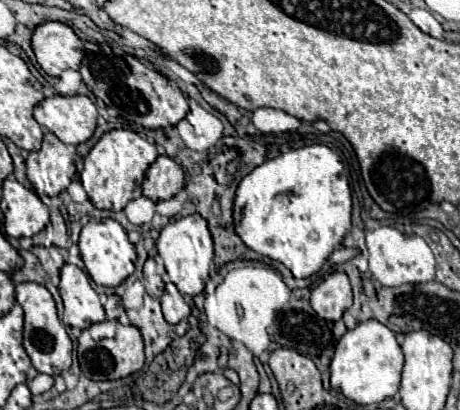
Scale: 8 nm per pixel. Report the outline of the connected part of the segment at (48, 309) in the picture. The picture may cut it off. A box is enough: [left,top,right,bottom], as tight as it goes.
[16,283,72,375]

